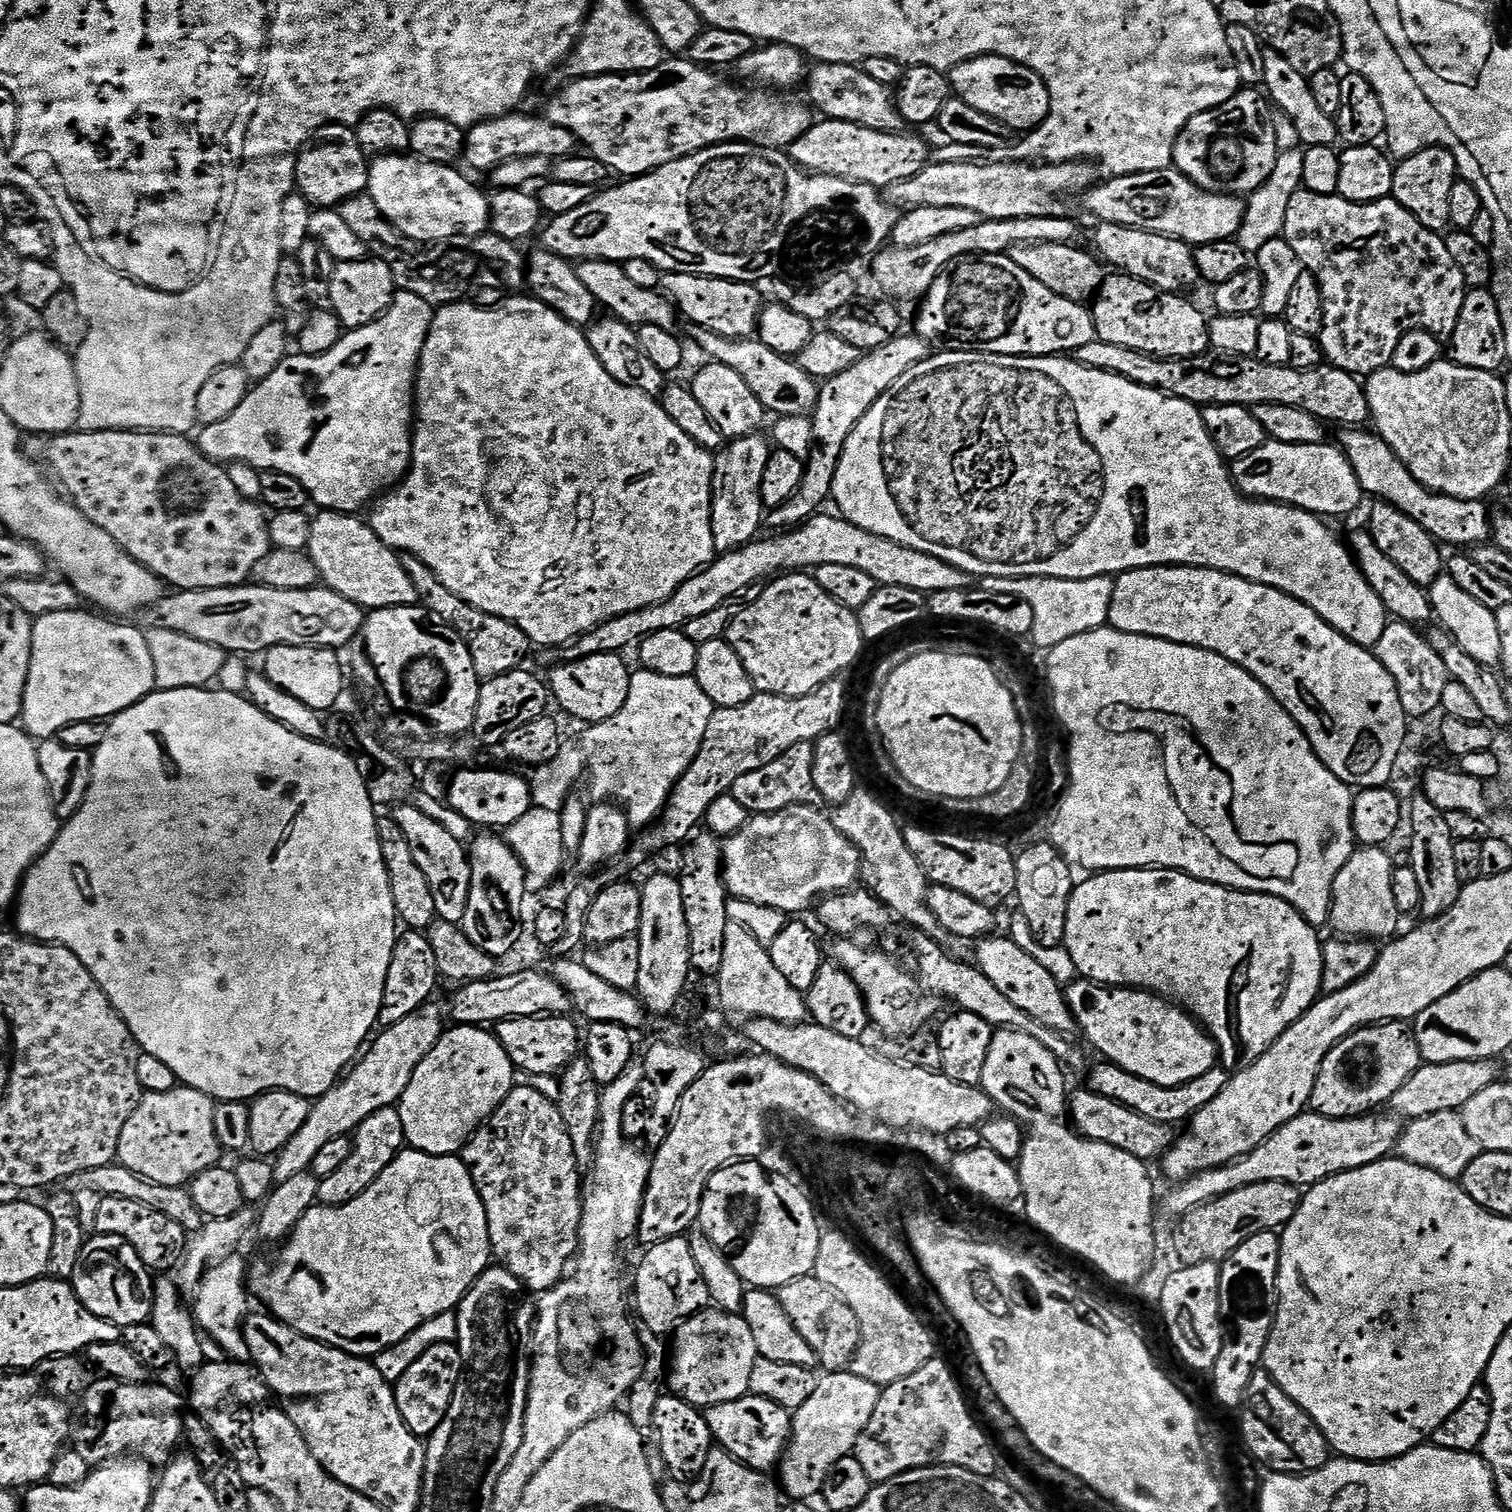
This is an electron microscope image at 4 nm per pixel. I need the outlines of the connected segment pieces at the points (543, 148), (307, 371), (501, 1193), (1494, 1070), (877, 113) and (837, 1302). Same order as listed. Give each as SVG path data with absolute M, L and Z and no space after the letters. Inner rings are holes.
M513 110L506 116L496 116L493 120L486 120L467 129L464 141L463 163L468 163L476 172L491 174L504 162L518 158L546 158L550 161L564 159L577 151L578 141L570 130L562 130L562 126L554 126L541 115L523 116L523 111Z
M400 290L396 293L396 299L383 314L372 324L367 324L361 328L354 328L345 331L344 337L326 354L317 356L301 356L290 354L270 374L270 378L259 381L255 386L249 387L246 398L242 398L242 406L234 410L234 414L222 418L222 422L205 424L199 429L200 440L198 447L202 455L207 460L213 460L215 464L249 464L259 470L259 472L277 472L278 474L290 474L290 478L298 478L302 486L306 486L309 501L320 510L329 512L347 512L349 514L360 514L375 501L383 497L389 490L395 489L396 485L408 475L408 470L412 466L412 434L414 431L414 393L416 391L416 374L420 366L420 355L422 346L428 337L428 331L432 325L434 315L433 305L427 304L418 294Z
M525 1086L512 1089L462 1152L486 1206L493 1257L536 1294L565 1279L580 1250L584 1197L576 1156L559 1103Z
M1471 1060L1470 1062L1442 1062L1441 1064L1421 1063L1420 1068L1394 1094L1390 1108L1397 1117L1405 1121L1426 1118L1430 1114L1455 1112L1466 1106L1474 1094L1486 1090L1486 1086L1501 1079L1499 1063L1496 1060Z
M816 62L807 73L807 84L809 96L807 99L821 117L854 122L858 126L866 126L866 130L882 130L886 134L905 131L906 123L896 105L895 91L889 85L870 78L870 74L866 74L863 67L855 64Z
M815 1274L782 1286L778 1295L781 1306L786 1310L790 1322L794 1322L798 1334L810 1342L810 1350L814 1350L819 1367L824 1370L847 1369L860 1348L860 1319L843 1296Z

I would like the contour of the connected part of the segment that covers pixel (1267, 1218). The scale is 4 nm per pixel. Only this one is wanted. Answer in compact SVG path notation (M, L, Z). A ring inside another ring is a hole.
M1258 1182L1242 1190L1234 1190L1216 1200L1206 1202L1185 1216L1179 1217L1176 1233L1170 1236L1170 1242L1178 1248L1182 1262L1201 1264L1202 1262L1222 1262L1246 1238L1259 1232L1276 1232L1294 1218L1300 1205L1302 1192L1297 1185L1286 1182Z

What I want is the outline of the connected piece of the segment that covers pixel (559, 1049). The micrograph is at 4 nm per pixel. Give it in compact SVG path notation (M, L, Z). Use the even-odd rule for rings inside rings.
M567 1015L527 1016L510 1018L494 1026L494 1035L502 1047L508 1051L510 1062L516 1070L530 1075L550 1075L559 1077L560 1073L577 1059L582 1048L582 1032Z

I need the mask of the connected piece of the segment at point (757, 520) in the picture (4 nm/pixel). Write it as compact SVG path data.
M764 434L743 436L731 441L715 457L716 469L712 483L712 533L717 553L732 552L751 544L761 535L760 524L765 523L766 509L762 502L762 473L774 451L769 437Z

